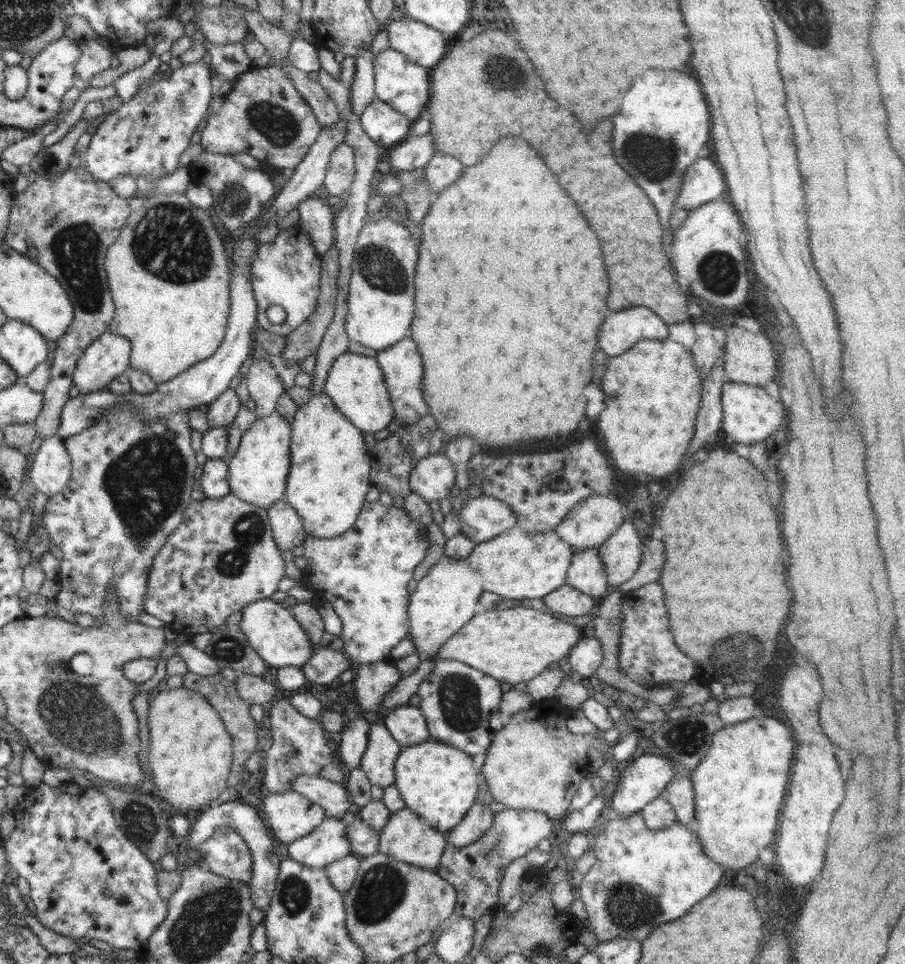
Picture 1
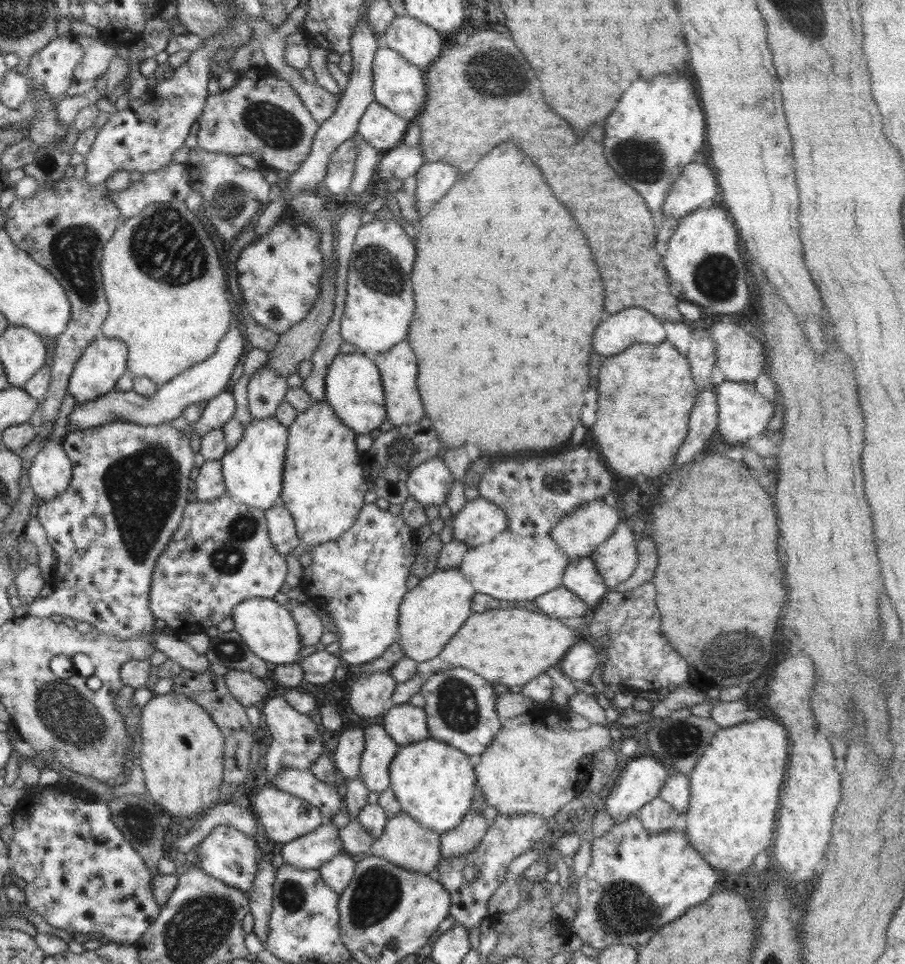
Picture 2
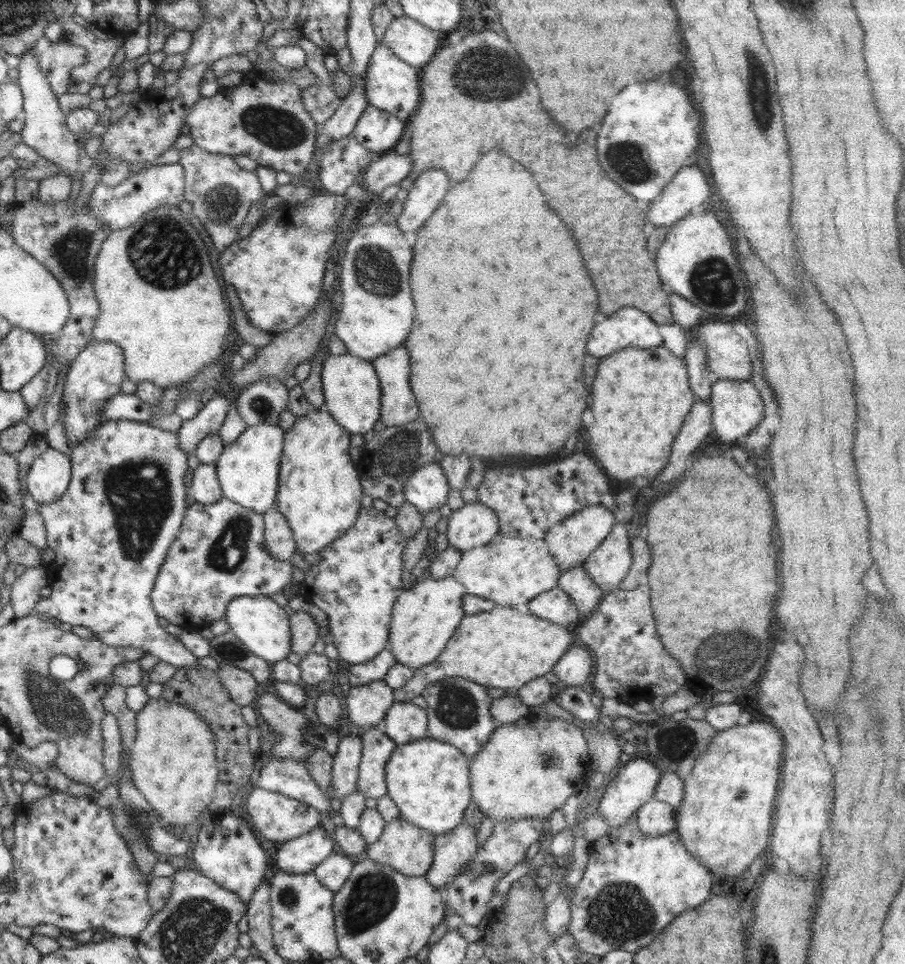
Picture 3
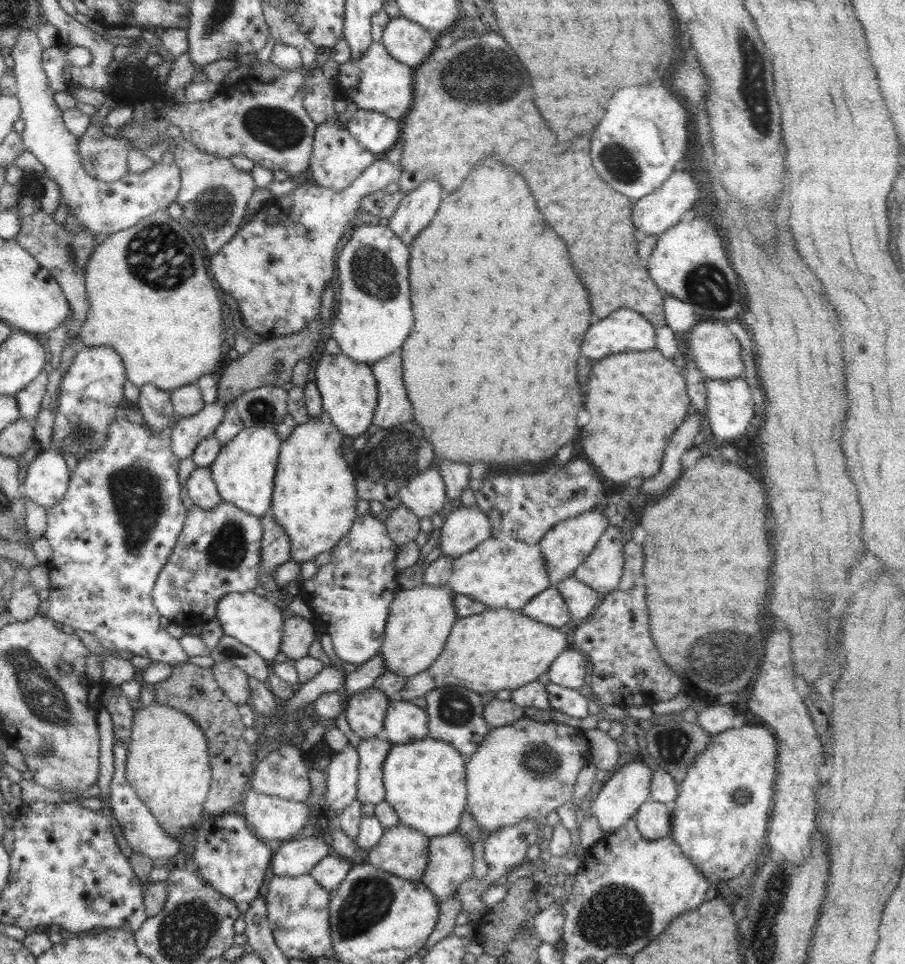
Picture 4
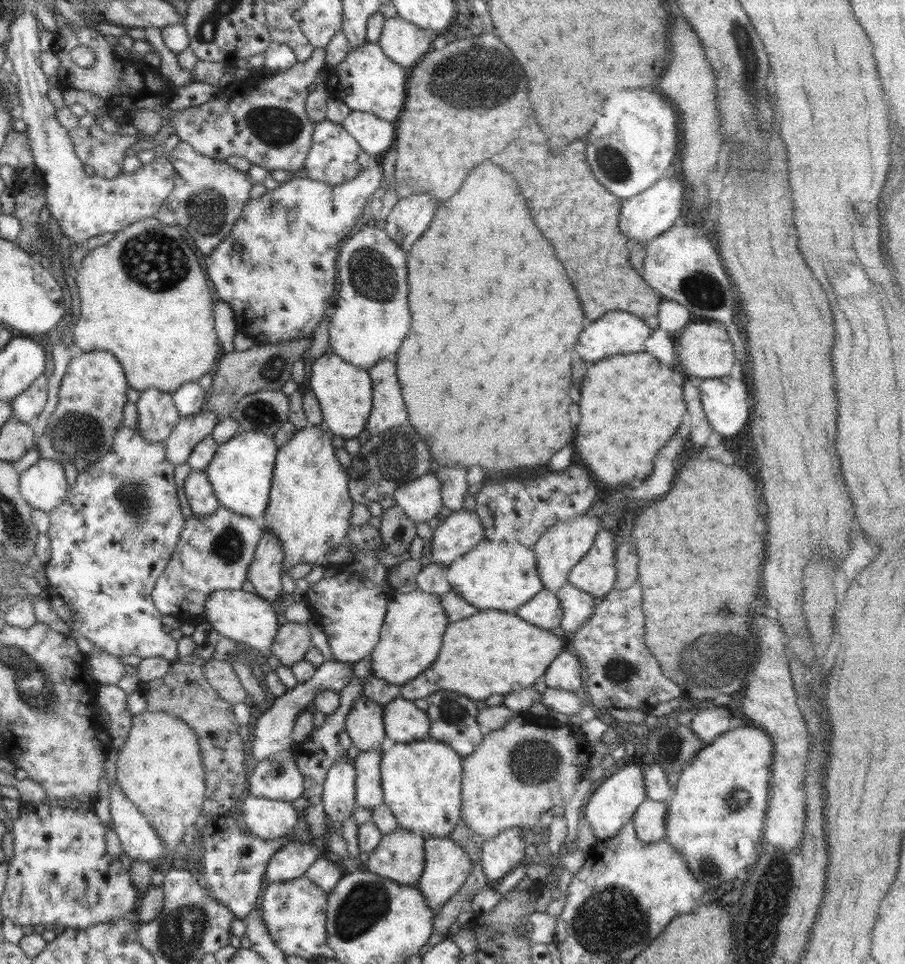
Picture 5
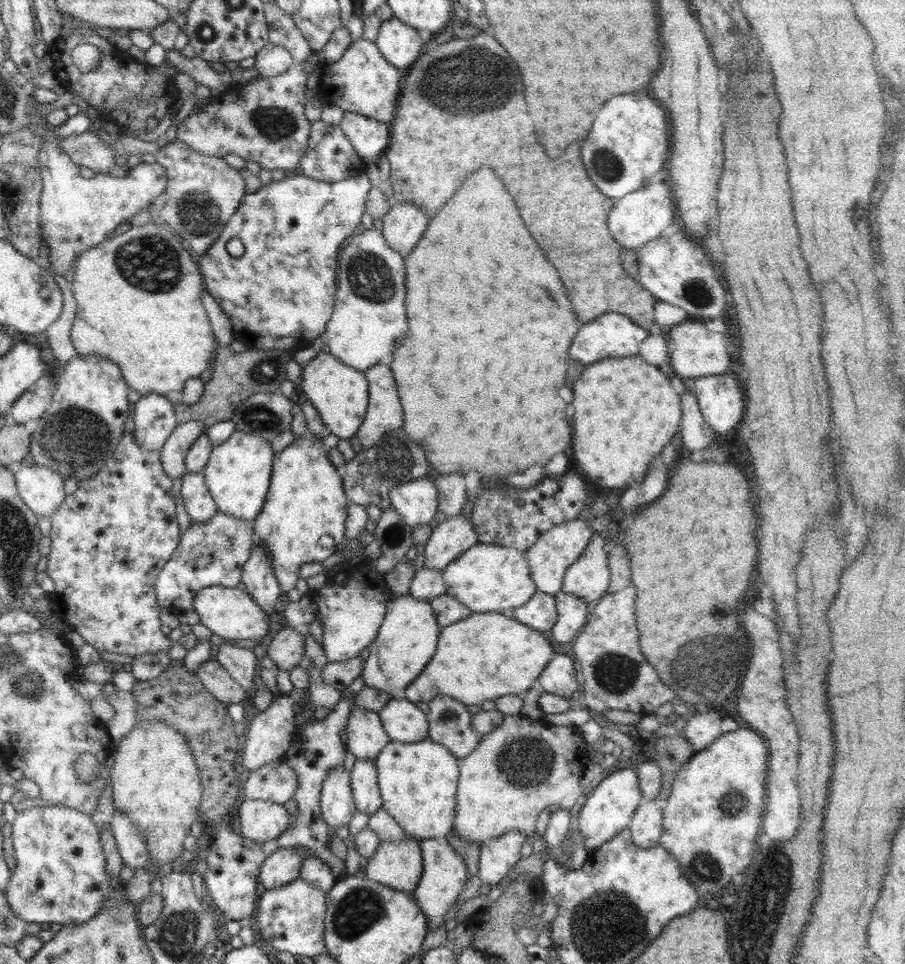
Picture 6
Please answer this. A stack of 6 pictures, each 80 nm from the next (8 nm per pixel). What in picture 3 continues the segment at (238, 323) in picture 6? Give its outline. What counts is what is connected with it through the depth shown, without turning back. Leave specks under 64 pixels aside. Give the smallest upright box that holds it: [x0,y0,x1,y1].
[218,150,413,335]

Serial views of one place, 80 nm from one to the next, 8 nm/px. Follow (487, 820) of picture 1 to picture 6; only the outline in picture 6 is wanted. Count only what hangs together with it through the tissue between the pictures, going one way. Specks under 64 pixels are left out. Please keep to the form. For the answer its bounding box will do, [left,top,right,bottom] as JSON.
[413,839,469,930]

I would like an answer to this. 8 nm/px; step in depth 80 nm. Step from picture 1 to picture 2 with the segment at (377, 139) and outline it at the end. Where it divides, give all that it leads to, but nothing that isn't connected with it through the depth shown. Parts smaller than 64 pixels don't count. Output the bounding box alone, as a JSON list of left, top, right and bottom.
[357,101,410,151]

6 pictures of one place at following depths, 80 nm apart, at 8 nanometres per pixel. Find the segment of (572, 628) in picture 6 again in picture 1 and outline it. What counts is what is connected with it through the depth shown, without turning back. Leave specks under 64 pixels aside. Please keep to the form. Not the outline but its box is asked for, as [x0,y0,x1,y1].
[566,548,608,599]

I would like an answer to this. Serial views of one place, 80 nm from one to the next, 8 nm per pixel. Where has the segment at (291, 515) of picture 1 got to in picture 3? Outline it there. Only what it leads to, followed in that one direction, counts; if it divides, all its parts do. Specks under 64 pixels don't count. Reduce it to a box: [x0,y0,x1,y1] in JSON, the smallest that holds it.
[263,506,297,561]

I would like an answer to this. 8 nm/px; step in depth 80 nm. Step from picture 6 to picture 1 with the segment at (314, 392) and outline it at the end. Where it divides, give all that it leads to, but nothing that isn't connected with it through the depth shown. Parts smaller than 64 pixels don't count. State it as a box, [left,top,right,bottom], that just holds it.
[322,351,395,433]

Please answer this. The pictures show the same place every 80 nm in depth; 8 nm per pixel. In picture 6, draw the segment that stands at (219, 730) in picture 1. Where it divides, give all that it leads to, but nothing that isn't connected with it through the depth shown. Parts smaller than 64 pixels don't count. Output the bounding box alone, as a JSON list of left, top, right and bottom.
[110,719,202,870]

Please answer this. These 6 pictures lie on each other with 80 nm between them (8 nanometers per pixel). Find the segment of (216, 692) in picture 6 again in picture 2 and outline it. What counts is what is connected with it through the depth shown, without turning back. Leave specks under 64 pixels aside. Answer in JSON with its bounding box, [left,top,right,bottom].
[224,669,269,706]

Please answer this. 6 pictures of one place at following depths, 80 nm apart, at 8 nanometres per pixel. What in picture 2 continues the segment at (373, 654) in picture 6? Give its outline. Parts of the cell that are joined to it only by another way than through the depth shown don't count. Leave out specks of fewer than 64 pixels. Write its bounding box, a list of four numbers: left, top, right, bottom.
[396,567,476,663]

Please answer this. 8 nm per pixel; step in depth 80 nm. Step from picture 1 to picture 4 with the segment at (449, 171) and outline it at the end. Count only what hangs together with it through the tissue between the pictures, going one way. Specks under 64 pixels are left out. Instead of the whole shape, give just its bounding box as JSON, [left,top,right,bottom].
[389,178,445,246]

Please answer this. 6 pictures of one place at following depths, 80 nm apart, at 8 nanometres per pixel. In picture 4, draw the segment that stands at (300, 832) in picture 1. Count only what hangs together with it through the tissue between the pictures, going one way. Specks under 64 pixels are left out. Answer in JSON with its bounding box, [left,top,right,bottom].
[242,789,310,841]

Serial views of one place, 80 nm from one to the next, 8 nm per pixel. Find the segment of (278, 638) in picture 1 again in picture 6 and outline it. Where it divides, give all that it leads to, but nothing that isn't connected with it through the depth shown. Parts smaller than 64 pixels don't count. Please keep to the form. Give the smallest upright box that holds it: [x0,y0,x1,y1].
[193,586,277,644]

